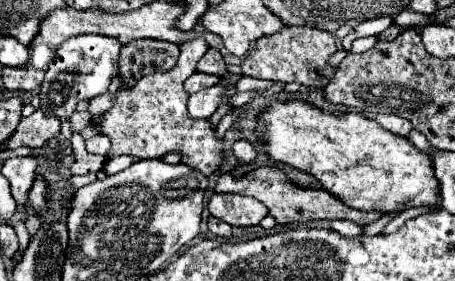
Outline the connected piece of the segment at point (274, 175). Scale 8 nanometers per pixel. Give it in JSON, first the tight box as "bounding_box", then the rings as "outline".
{"bounding_box":[215,167,381,225],"outline":[[[259,167],[259,169],[253,169],[251,173],[247,173],[245,177],[241,177],[241,179],[233,177],[231,173],[225,173],[225,175],[219,177],[215,191],[217,193],[247,195],[247,197],[261,201],[269,209],[269,215],[275,217],[277,225],[305,223],[305,221],[313,221],[313,219],[329,219],[329,221],[347,219],[347,221],[353,221],[357,225],[369,225],[369,223],[373,223],[381,217],[381,213],[375,213],[375,211],[365,213],[365,211],[355,211],[355,209],[345,207],[337,197],[333,197],[325,189],[301,189],[301,187],[293,185],[287,179],[287,175],[283,171],[279,171],[277,167]]]}

